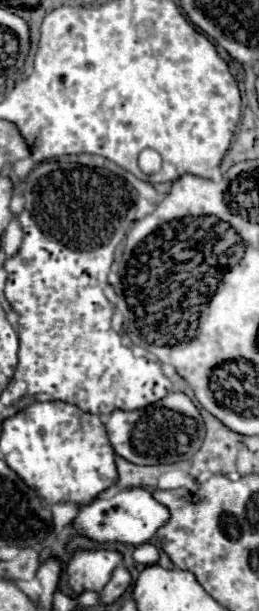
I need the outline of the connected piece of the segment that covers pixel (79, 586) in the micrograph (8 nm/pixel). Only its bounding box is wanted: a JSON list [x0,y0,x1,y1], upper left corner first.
[66,550,122,594]

